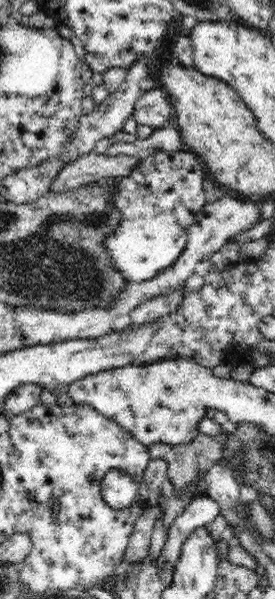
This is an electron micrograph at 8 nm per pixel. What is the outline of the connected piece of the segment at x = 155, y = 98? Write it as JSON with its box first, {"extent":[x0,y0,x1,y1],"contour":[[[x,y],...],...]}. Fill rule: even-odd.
{"extent":[132,89,173,129],"contour":[[[153,89],[141,94],[137,101],[132,118],[139,125],[149,125],[157,129],[169,123],[173,105],[168,93],[163,89]]]}

